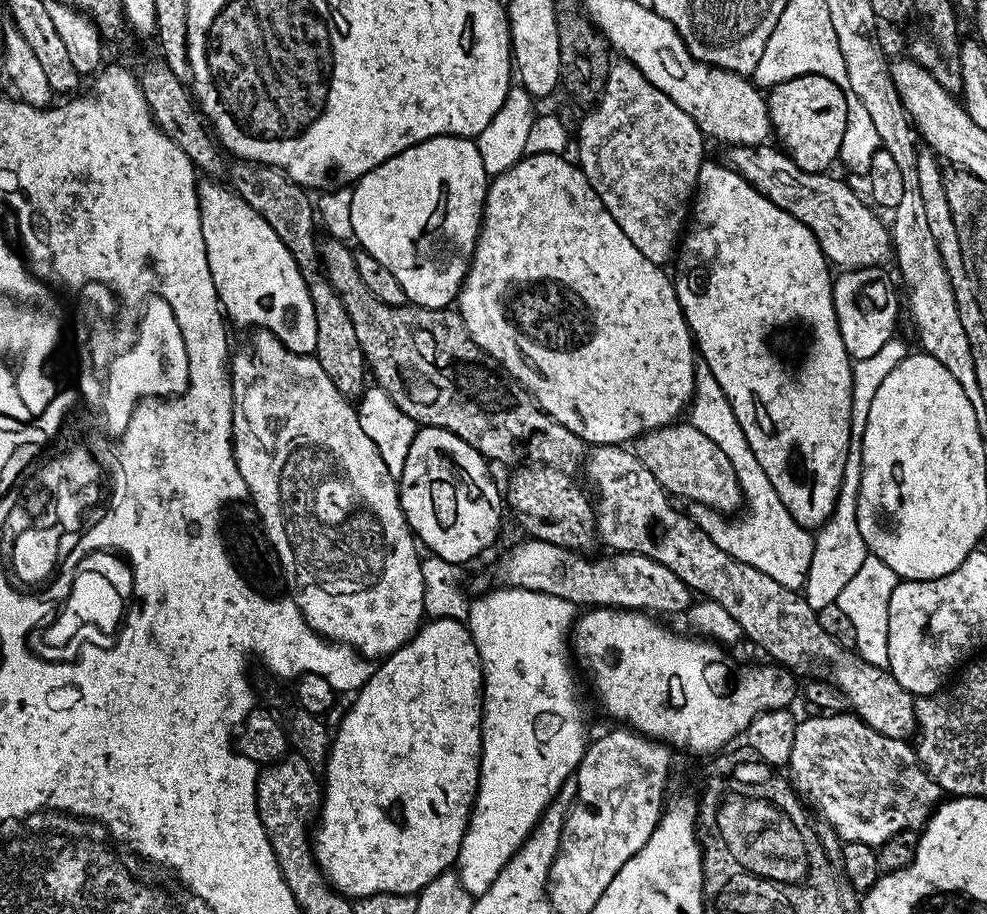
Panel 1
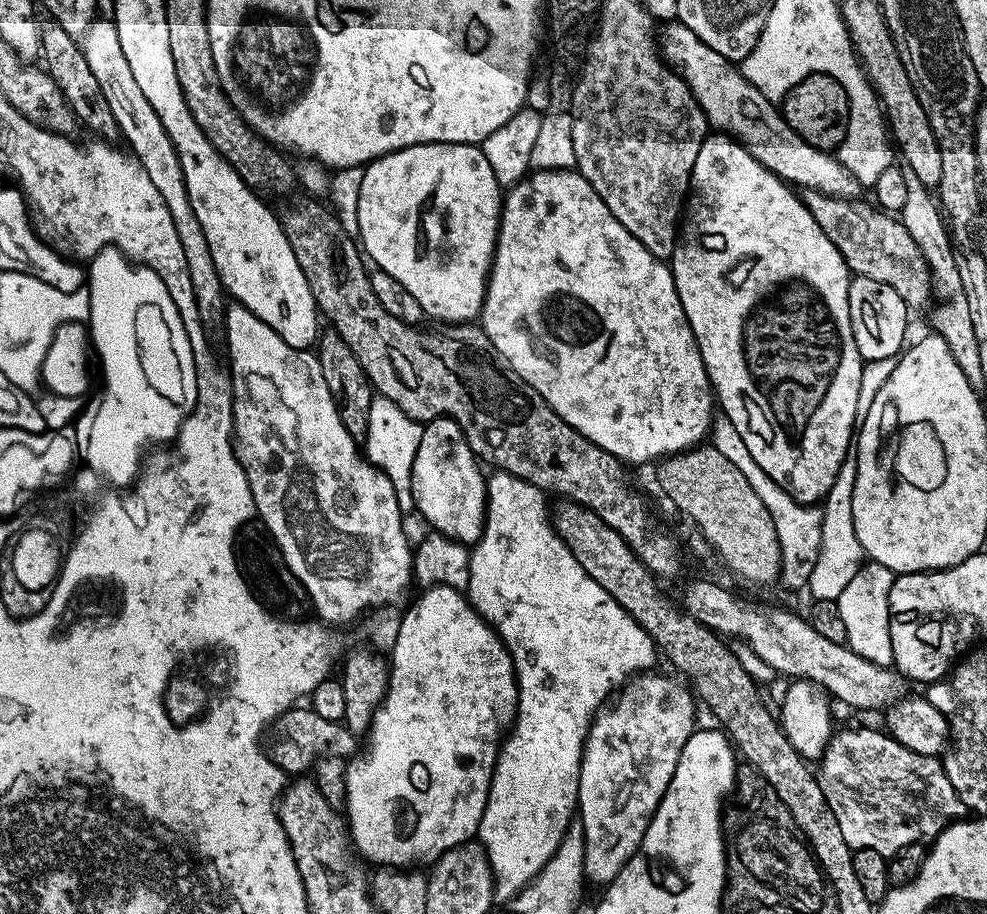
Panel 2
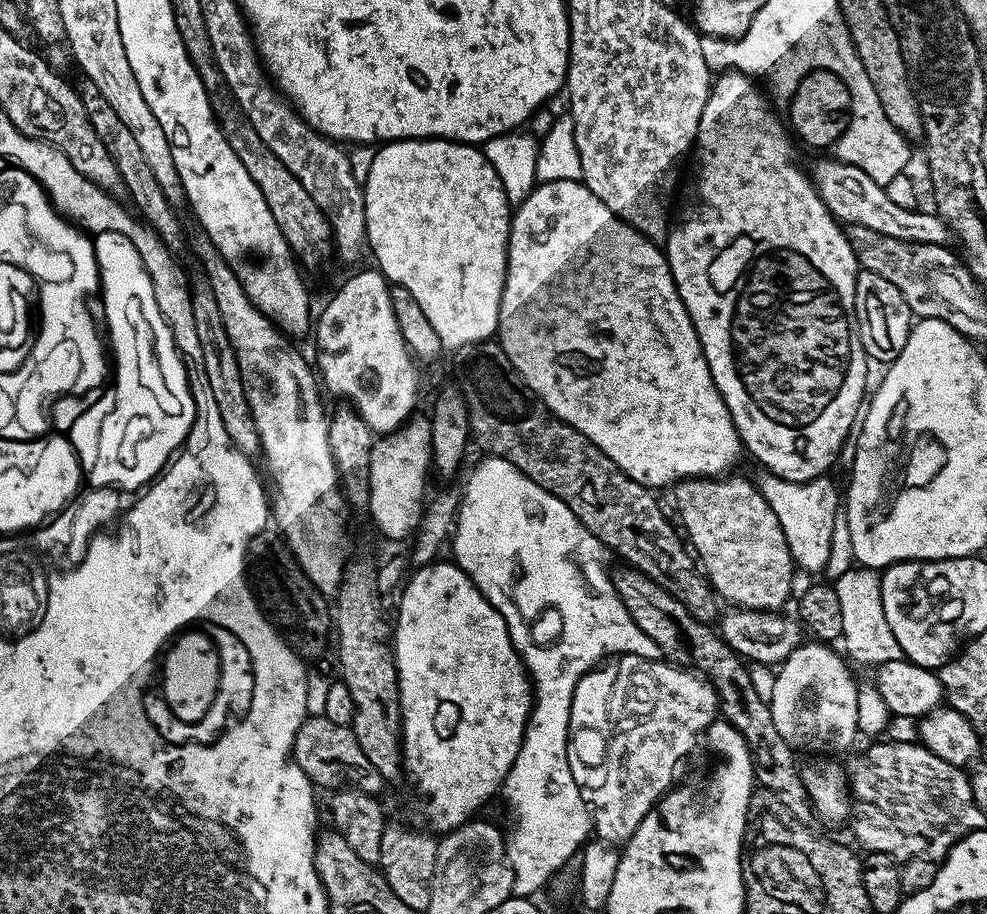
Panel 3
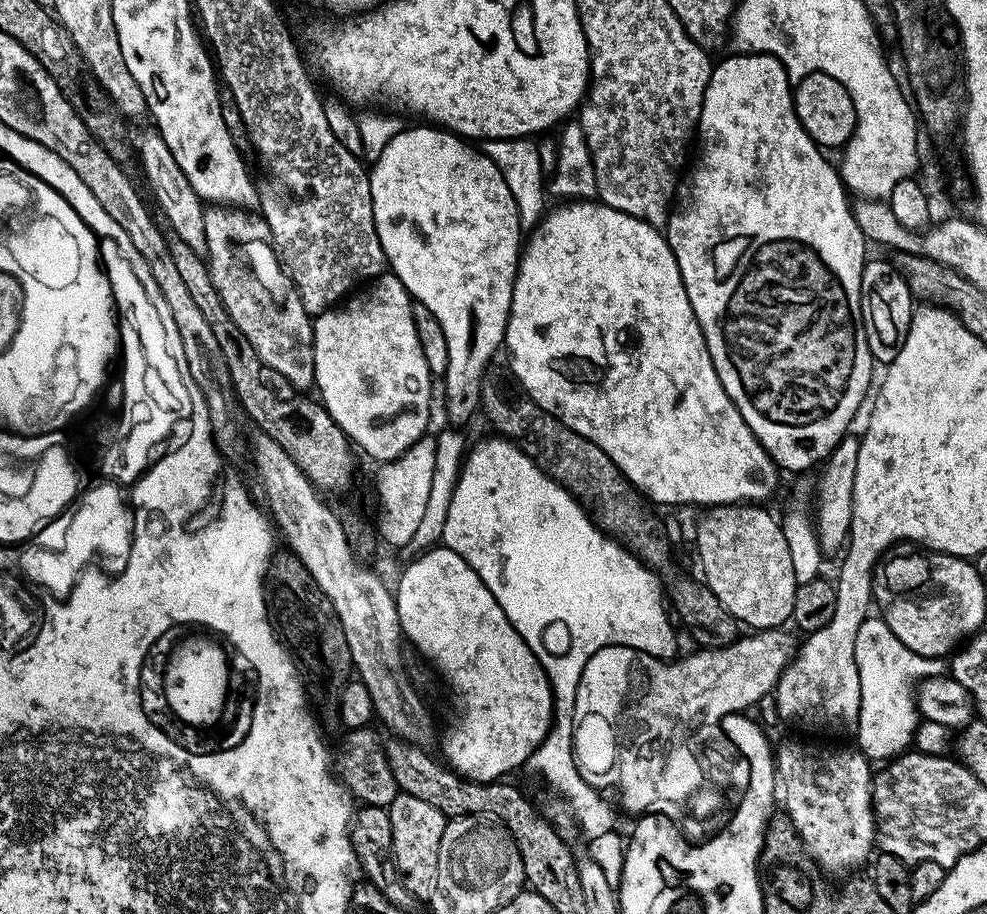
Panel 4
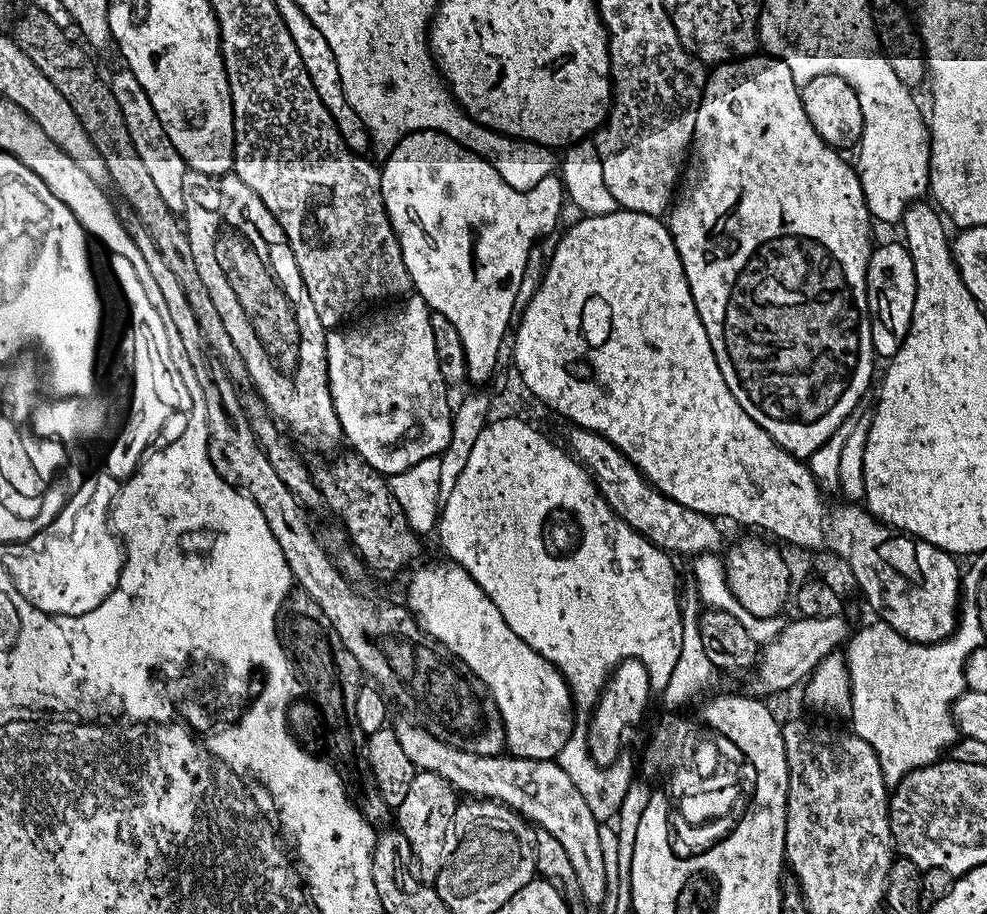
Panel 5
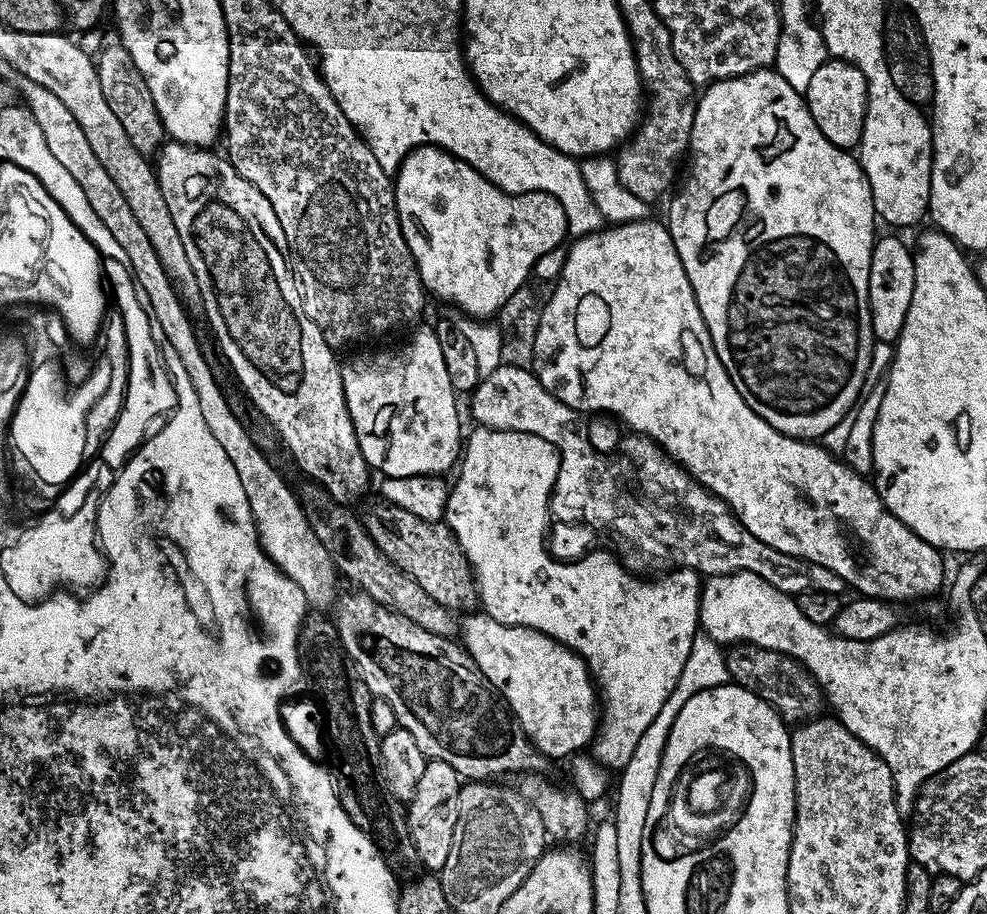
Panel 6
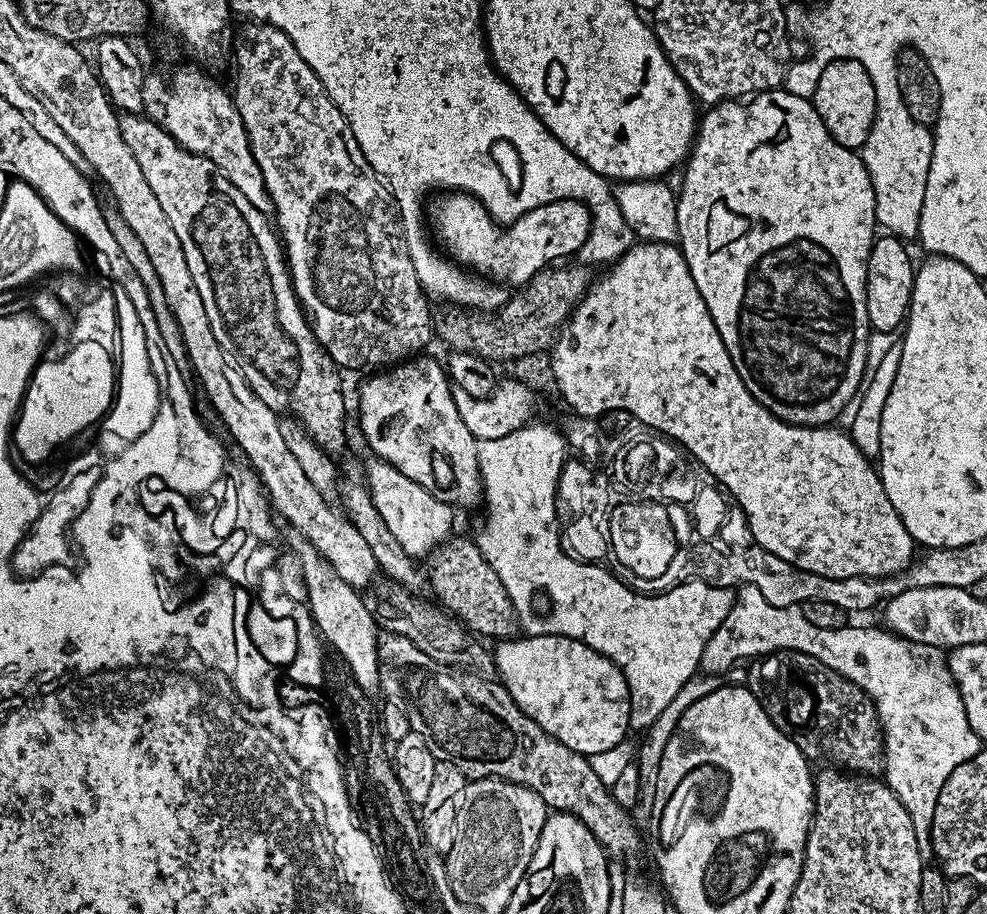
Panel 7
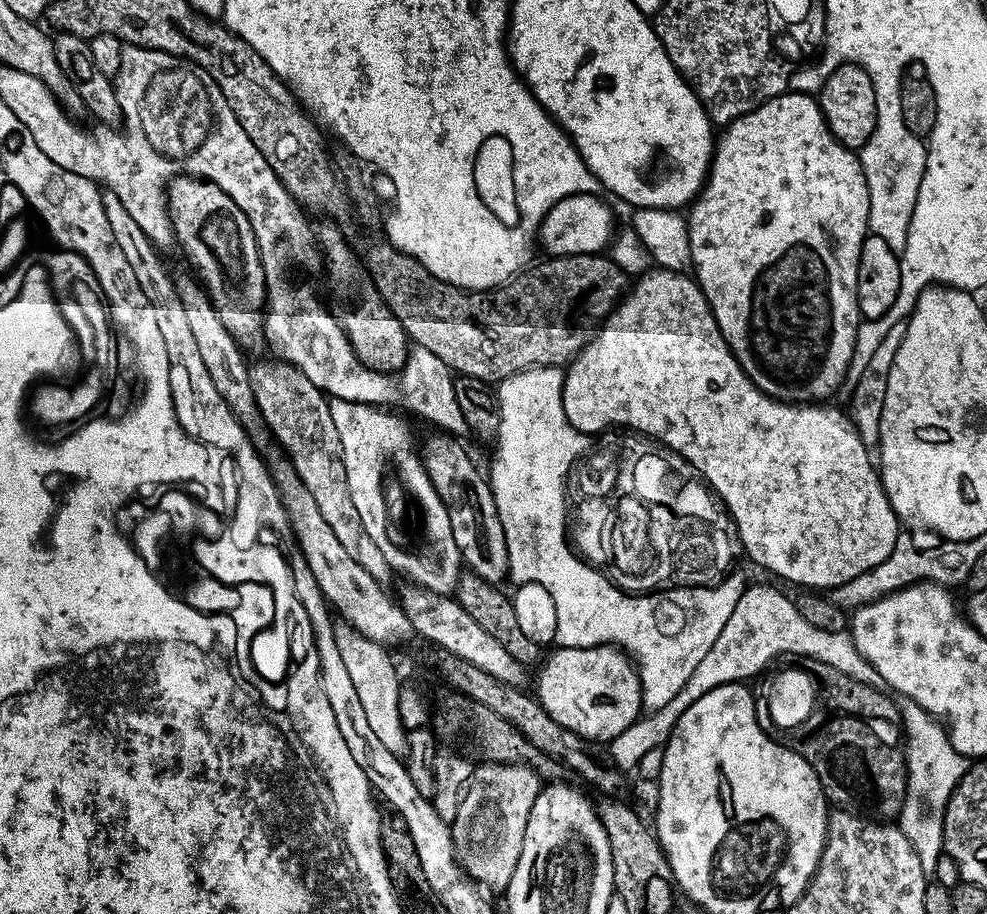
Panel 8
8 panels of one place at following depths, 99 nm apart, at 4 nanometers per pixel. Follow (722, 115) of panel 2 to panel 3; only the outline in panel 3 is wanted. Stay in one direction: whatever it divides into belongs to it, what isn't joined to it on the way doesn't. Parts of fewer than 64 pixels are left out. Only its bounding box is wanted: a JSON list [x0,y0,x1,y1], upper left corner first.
[810,158,949,244]

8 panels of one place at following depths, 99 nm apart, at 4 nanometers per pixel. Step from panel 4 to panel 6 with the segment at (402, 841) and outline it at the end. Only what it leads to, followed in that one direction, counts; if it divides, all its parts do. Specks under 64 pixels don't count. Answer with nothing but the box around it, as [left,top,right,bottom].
[407,760,462,874]

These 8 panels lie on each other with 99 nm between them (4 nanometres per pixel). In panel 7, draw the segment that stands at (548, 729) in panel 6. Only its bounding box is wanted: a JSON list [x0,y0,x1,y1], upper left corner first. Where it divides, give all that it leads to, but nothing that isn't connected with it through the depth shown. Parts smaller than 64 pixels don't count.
[494,634,632,757]

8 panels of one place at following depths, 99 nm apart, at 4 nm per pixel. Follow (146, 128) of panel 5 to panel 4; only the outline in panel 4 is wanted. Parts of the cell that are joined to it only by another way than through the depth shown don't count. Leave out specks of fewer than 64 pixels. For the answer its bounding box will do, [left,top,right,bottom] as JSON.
[138,130,207,254]

